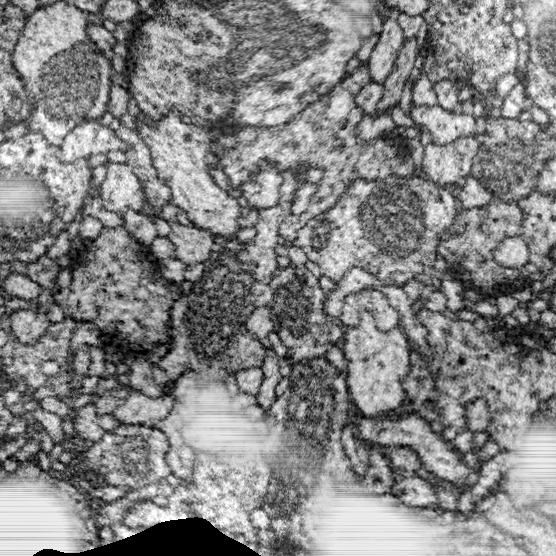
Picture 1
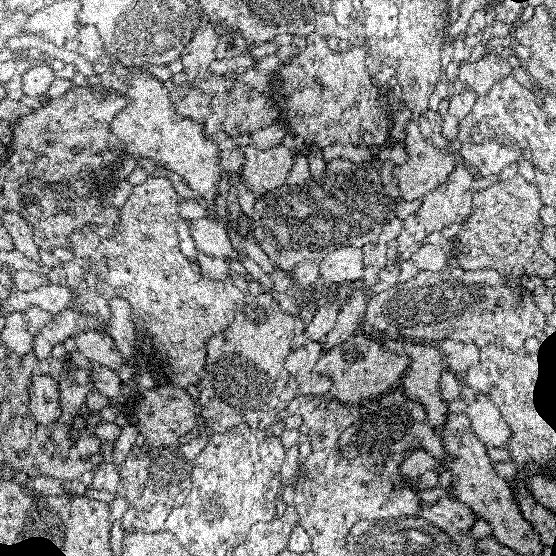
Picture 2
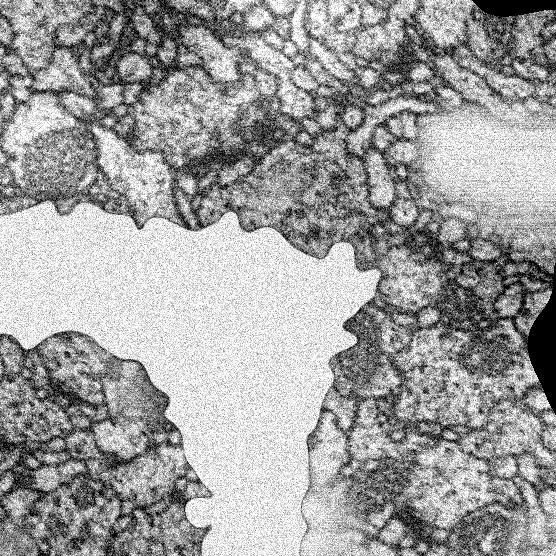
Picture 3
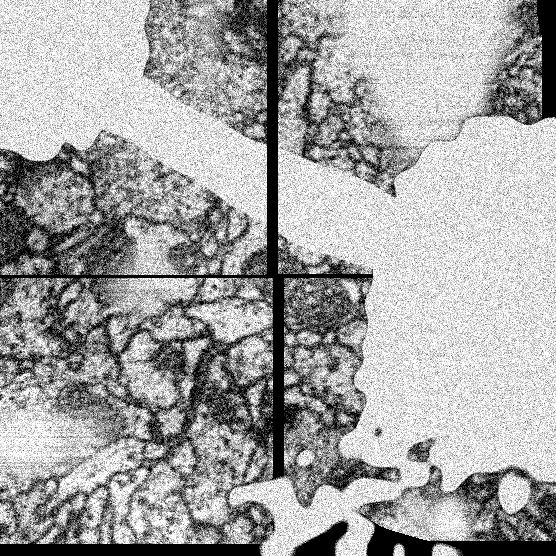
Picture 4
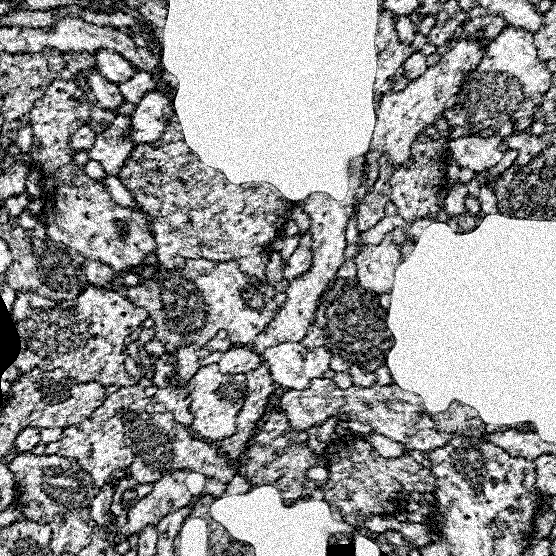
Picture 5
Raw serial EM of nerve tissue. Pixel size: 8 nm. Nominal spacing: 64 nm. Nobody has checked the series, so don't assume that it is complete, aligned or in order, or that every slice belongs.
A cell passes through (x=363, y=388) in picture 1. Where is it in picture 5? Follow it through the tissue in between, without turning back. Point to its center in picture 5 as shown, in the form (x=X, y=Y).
(x=217, y=397)

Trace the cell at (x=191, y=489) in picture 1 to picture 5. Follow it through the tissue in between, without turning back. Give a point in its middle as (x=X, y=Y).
(x=368, y=481)

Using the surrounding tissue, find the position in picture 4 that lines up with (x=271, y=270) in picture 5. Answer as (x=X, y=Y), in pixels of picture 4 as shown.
(x=207, y=236)

